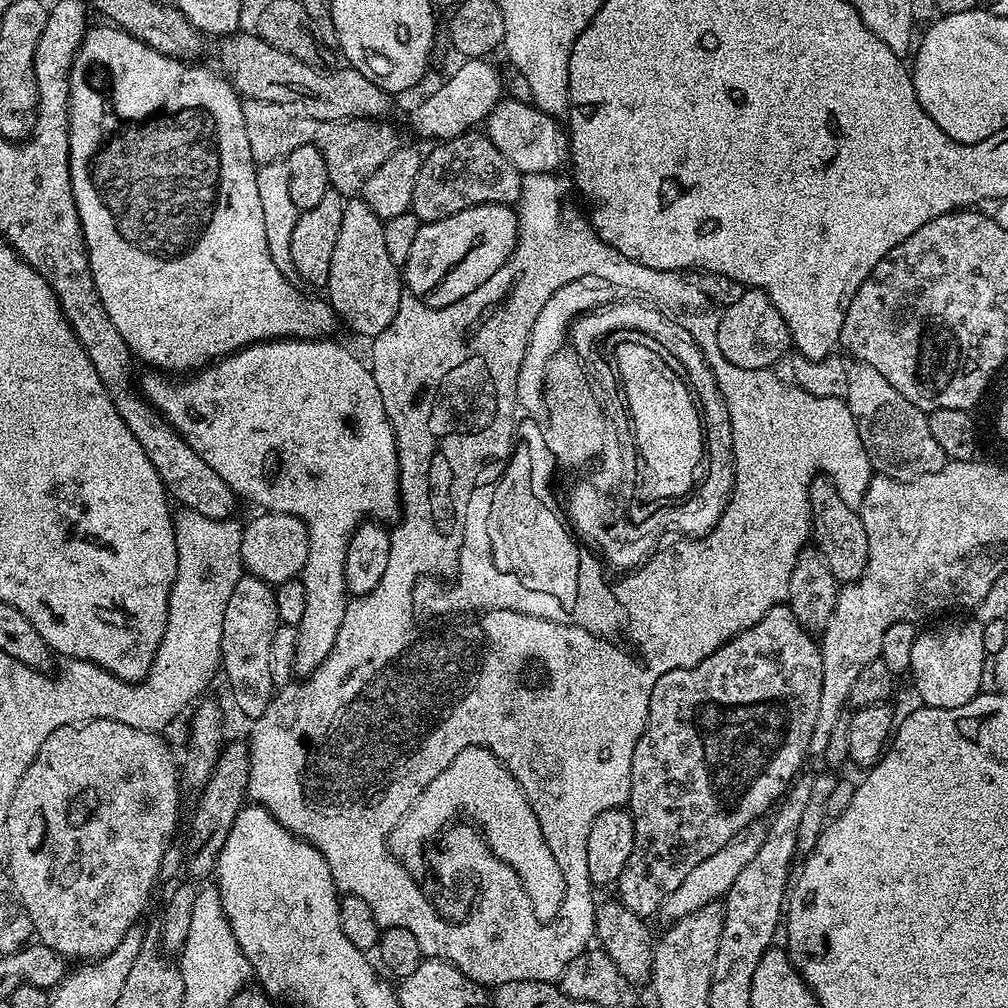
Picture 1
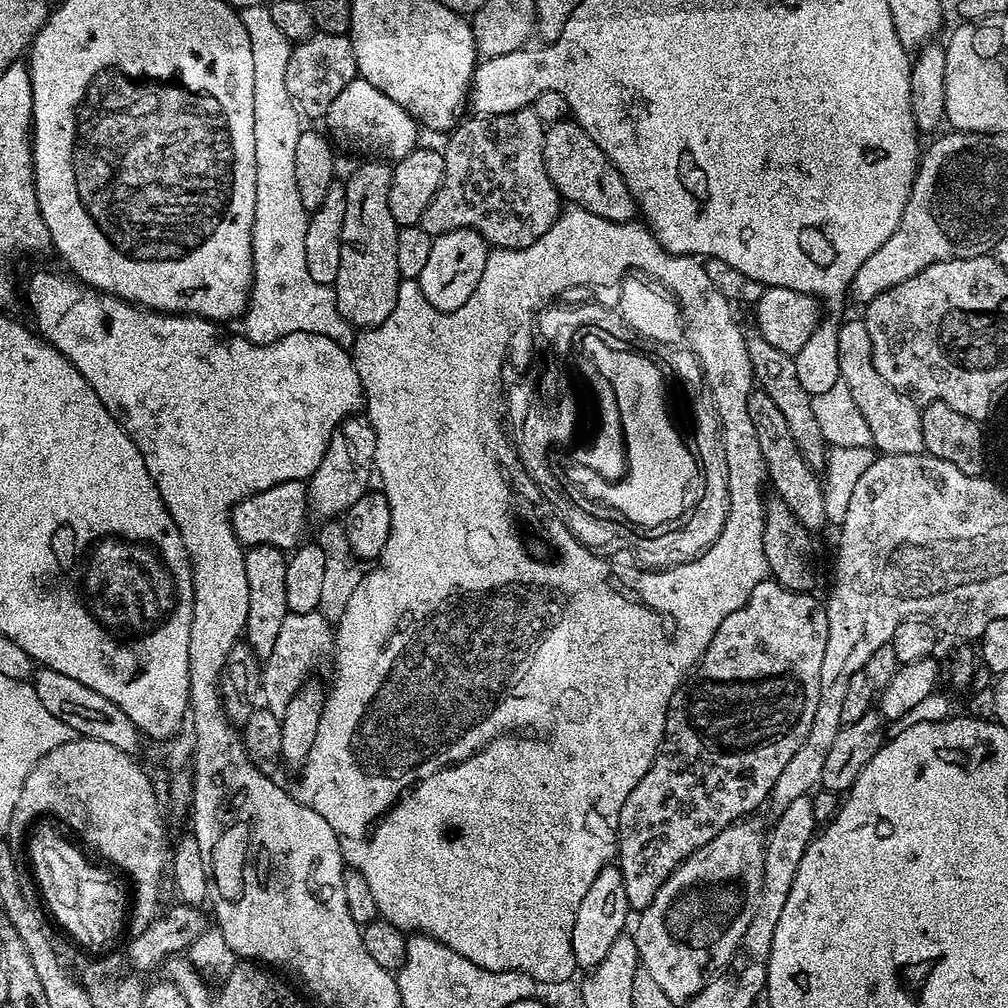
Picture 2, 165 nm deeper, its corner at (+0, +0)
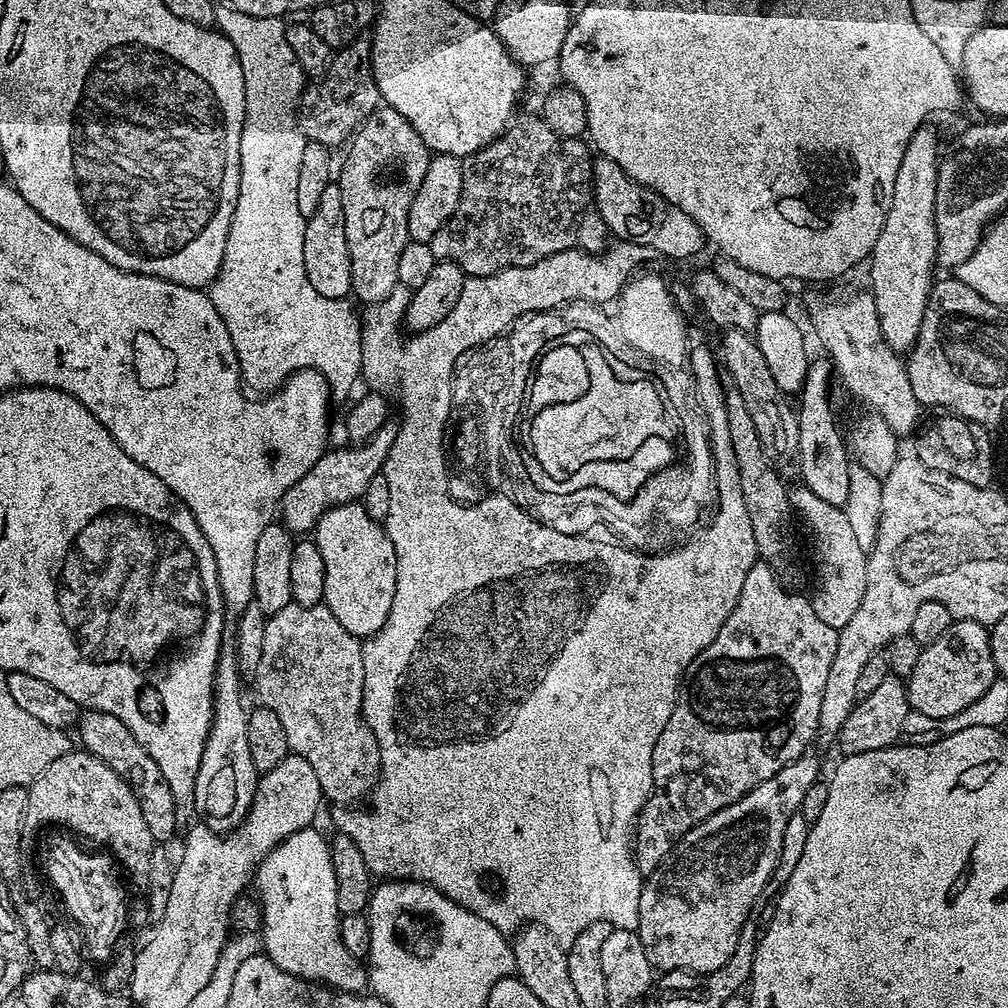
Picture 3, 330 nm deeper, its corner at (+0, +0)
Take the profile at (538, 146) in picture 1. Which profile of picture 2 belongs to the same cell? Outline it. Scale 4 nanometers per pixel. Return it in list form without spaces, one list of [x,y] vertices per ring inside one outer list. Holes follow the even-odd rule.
[[[571,118],[547,125],[544,133],[544,165],[546,174],[550,174],[550,182],[559,190],[561,197],[569,205],[590,210],[590,214],[598,214],[598,218],[606,218],[610,222],[627,224],[638,216],[636,200],[630,194],[622,174],[598,150],[598,142],[582,130],[582,126]]]

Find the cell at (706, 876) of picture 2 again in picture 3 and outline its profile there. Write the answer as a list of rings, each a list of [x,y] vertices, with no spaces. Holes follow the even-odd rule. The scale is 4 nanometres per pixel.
[[[805,754],[798,757],[793,764],[788,764],[782,770],[778,770],[778,774],[774,774],[774,778],[766,778],[766,782],[754,786],[754,790],[750,790],[742,798],[738,798],[738,802],[734,802],[730,806],[718,810],[718,814],[706,818],[706,822],[694,826],[694,830],[690,830],[684,839],[679,840],[676,847],[672,849],[671,854],[644,880],[644,889],[640,895],[640,902],[638,904],[638,931],[640,941],[650,958],[653,969],[659,970],[661,973],[699,972],[703,974],[718,970],[732,957],[740,941],[742,930],[749,927],[751,920],[748,919],[752,916],[752,907],[759,902],[760,895],[763,894],[764,887],[768,884],[768,879],[773,879],[776,876],[776,864],[780,861],[782,834],[786,834],[786,822],[790,822],[790,818],[799,813],[800,803],[806,794],[806,790],[810,790],[810,786],[818,783],[819,776],[816,775],[819,772],[820,764],[812,757],[812,754]]]

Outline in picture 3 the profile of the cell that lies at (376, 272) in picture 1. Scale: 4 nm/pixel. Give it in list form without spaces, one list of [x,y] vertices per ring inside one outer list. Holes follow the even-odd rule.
[[[387,106],[375,108],[365,118],[348,150],[344,169],[338,172],[338,183],[342,190],[342,210],[346,210],[351,295],[367,306],[382,302],[382,298],[390,298],[399,285],[398,260],[409,242],[410,204],[414,194],[418,194],[418,186],[422,186],[422,180],[426,178],[433,153],[426,142],[422,142],[418,130],[414,130],[398,110]]]

